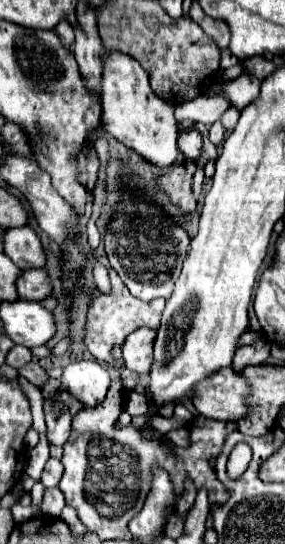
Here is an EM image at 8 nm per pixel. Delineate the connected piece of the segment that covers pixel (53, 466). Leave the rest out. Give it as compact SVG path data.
M50 458L50 460L46 462L46 466L44 466L44 472L42 472L42 484L44 484L46 488L58 486L58 482L60 482L60 478L62 478L62 472L64 472L64 468L62 468L60 460Z

